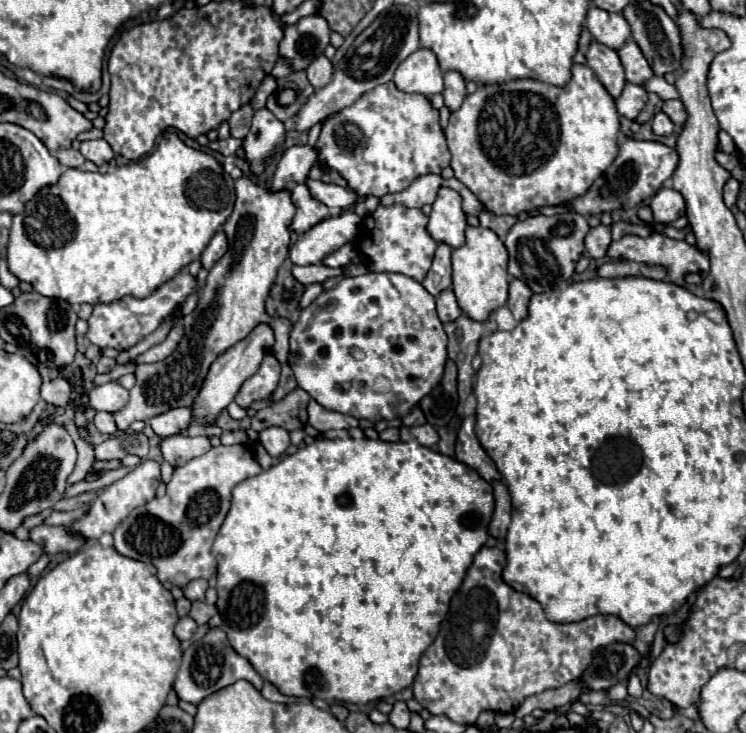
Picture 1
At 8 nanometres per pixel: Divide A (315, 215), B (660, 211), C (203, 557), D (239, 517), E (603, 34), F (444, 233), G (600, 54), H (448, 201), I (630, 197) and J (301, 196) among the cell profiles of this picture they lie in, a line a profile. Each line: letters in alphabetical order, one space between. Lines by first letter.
A J
B
C
D
E
F H
G
I

